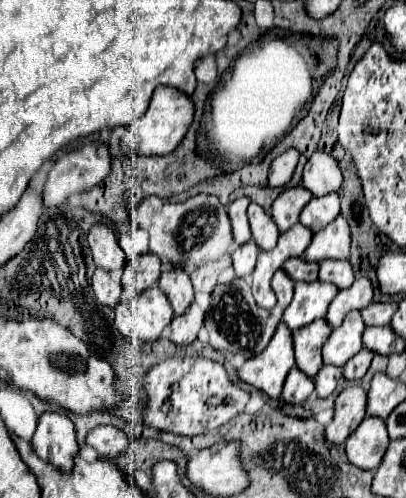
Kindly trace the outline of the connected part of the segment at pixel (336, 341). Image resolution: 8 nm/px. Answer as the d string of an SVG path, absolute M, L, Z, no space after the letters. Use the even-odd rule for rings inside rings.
M350 311L344 317L344 323L338 329L334 329L328 341L324 343L322 361L326 365L342 367L362 349L362 331L364 331L364 321L360 317L360 311Z

